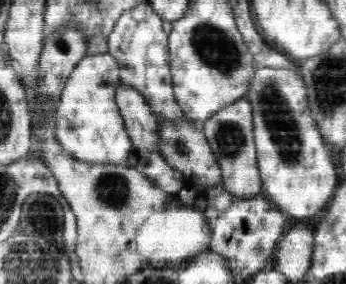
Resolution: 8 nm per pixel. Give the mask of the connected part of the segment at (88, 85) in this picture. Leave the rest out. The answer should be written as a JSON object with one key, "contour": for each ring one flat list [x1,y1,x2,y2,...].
{"contour":[[109,52,87,55,76,65,54,111,55,141,67,157,90,165,126,164,134,145,115,98,120,83,118,63]]}

